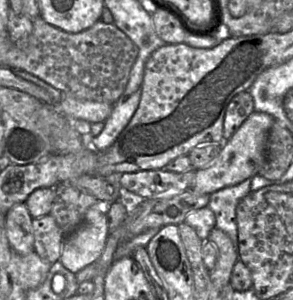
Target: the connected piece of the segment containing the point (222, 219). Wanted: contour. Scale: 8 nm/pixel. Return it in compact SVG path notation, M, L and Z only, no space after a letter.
M247 179L237 185L215 191L210 194L207 204L215 214L215 227L229 236L236 250L238 246L236 206L251 191L250 184L251 179Z

